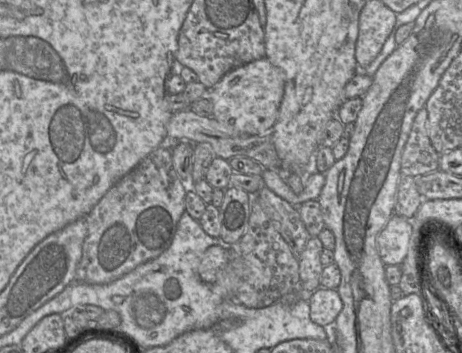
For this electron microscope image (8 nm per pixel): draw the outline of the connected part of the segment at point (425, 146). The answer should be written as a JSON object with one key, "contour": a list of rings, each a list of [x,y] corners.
{"contour":[[[421,108],[412,123],[401,157],[401,172],[419,177],[439,169],[440,154],[432,146],[427,131],[428,112]]]}

